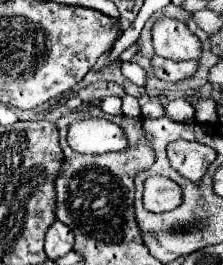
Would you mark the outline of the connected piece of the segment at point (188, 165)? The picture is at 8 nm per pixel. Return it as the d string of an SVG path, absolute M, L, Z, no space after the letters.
M178 140L168 146L168 160L170 160L172 168L192 182L198 182L204 176L204 174L200 174L202 160L204 160L202 146L204 144L186 142L186 140Z

